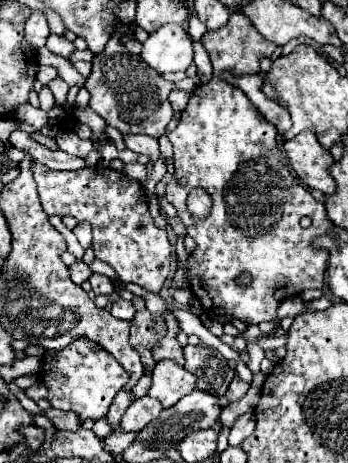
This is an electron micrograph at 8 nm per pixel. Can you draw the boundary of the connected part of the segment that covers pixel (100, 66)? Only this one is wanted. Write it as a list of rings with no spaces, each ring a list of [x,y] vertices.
[[[123,24],[117,26],[117,32],[113,32],[113,40],[109,40],[105,50],[93,58],[93,72],[85,82],[85,88],[91,92],[89,106],[121,134],[129,134],[133,126],[139,126],[139,132],[161,138],[173,118],[173,108],[167,94],[175,88],[175,84],[167,82],[163,76],[157,76],[157,72],[153,72],[141,56],[127,52],[127,48],[119,44],[121,34],[125,34]]]

